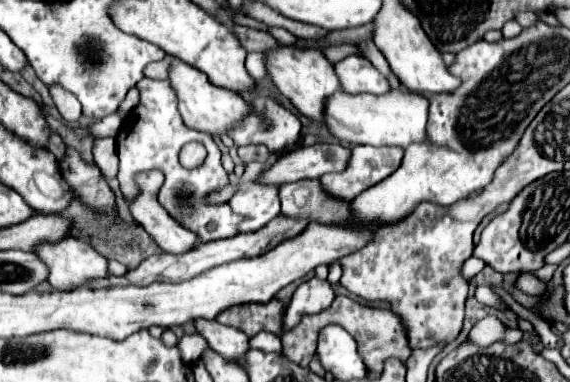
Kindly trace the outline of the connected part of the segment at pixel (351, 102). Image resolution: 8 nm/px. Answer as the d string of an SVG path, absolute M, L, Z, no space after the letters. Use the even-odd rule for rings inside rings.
M389 91L387 95L347 95L335 93L327 99L325 121L329 131L343 141L355 145L373 145L373 147L407 147L411 143L427 141L427 113L429 101L411 91Z

